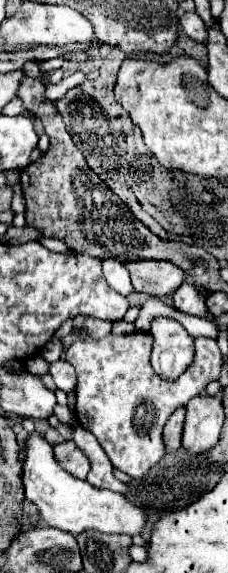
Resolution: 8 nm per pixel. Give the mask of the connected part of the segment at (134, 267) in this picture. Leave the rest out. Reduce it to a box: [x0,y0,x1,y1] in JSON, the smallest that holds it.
[125,260,185,298]

